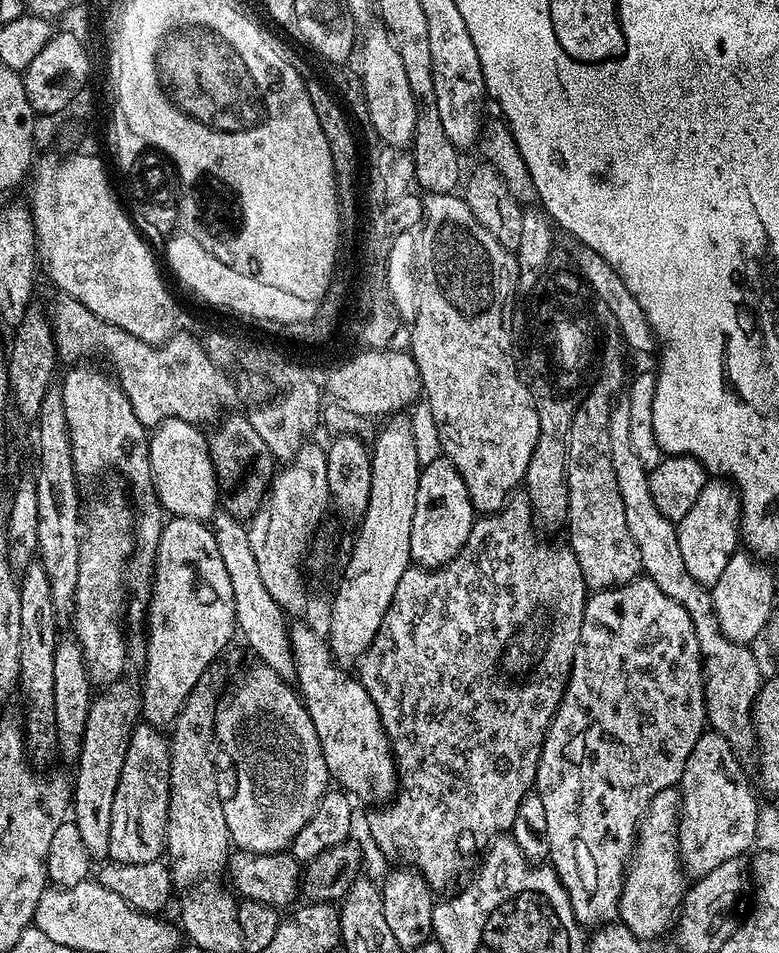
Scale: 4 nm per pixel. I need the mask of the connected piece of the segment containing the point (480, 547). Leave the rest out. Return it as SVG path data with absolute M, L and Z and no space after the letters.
M516 494L500 511L481 515L473 523L462 550L450 563L431 570L419 566L408 567L406 574L402 574L402 579L398 581L398 590L394 590L390 610L386 610L382 626L378 626L378 634L374 634L374 642L370 642L364 656L358 661L358 679L366 694L370 694L380 715L384 733L392 741L392 755L396 757L398 769L398 791L394 802L385 807L389 807L385 812L373 818L368 832L386 855L401 852L408 859L405 861L423 874L436 894L447 893L447 888L463 872L468 874L473 871L474 861L481 855L482 846L487 845L490 838L500 838L511 833L514 814L518 814L518 806L533 791L536 783L544 739L564 697L562 683L572 669L582 634L584 611L590 595L588 583L582 576L582 566L578 566L578 558L574 556L571 546L564 542L547 544L539 540L535 527L532 504L527 495Z

